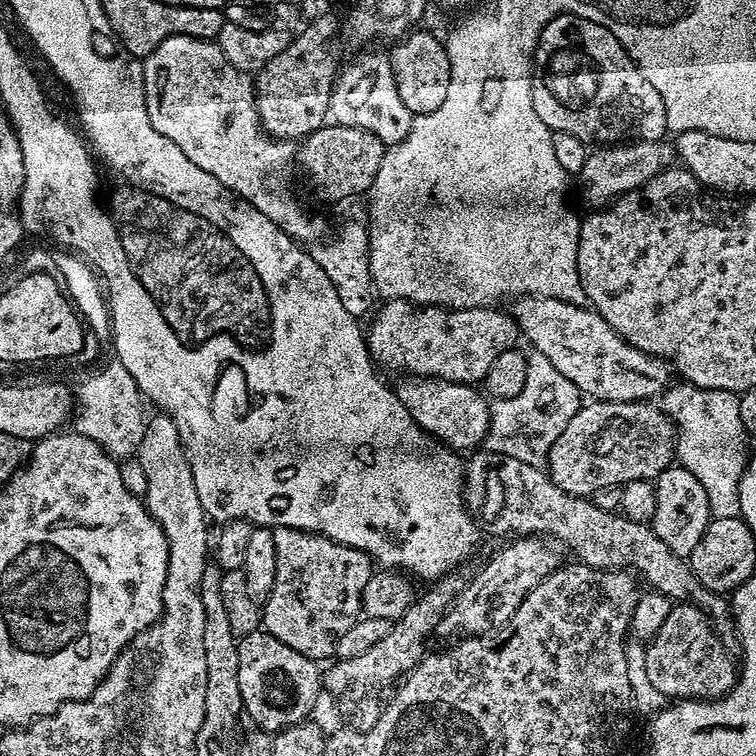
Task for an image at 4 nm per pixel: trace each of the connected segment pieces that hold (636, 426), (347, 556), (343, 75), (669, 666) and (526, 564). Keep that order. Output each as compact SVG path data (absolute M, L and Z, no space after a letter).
M593 399L591 402L585 403L574 414L574 418L570 418L570 422L566 422L566 426L558 434L558 438L552 441L552 449L546 457L546 471L553 482L556 483L561 490L571 496L582 496L591 498L598 490L606 487L614 487L616 485L624 485L626 482L634 482L635 480L651 480L655 481L668 468L673 467L676 460L676 430L671 420L664 415L659 407L656 408L655 403L636 401L600 401Z
M273 528L272 533L276 573L272 592L262 605L263 631L306 658L327 661L336 656L336 643L361 615L360 595L374 575L374 561L362 550L339 544L317 532Z
M364 50L348 65L339 69L336 82L332 85L332 97L328 103L331 119L342 126L360 127L369 131L385 146L400 144L410 134L414 113L402 102L392 77L392 62L380 52Z
M687 602L673 603L666 622L654 634L652 640L647 641L645 647L646 673L651 685L660 691L665 698L673 701L681 700L718 700L732 689L738 679L738 664L732 661L729 645L723 644L708 621L708 616L702 610L698 610L693 604Z
M521 536L505 544L508 545L498 549L481 566L480 572L478 568L460 597L444 613L439 626L441 633L445 632L446 635L455 637L457 634L479 634L489 631L493 627L492 607L495 606L500 592L508 596L507 607L516 608L526 598L526 594L534 590L534 586L538 586L550 573L561 567L562 559L560 560L559 554L555 552L557 549L547 539L539 536Z

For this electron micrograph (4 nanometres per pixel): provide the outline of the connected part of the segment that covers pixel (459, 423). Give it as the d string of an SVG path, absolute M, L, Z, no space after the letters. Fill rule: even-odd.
M408 376L401 380L404 381L394 388L396 396L402 406L410 410L410 418L414 418L414 422L418 422L420 429L427 432L433 441L453 450L476 450L487 441L490 435L490 404L483 391L470 384L451 384L449 380L419 376Z

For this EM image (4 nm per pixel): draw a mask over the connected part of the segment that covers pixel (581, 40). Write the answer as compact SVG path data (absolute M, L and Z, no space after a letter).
M561 14L546 22L544 29L546 34L540 34L539 40L536 41L536 50L532 53L532 97L534 98L534 114L538 114L542 122L546 122L551 132L574 134L574 138L584 141L589 146L611 146L625 142L660 142L660 139L666 136L668 123L666 122L666 106L662 106L662 94L658 94L658 90L654 90L654 86L646 82L642 70L638 70L630 54L626 54L622 42L618 42L618 38L614 38L614 34L606 30L606 26L598 26L598 22L590 22L581 16Z

